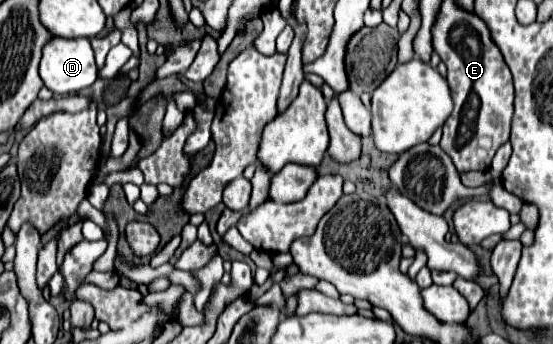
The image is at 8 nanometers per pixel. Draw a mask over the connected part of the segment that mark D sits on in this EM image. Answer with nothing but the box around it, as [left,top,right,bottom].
[39,37,97,95]

